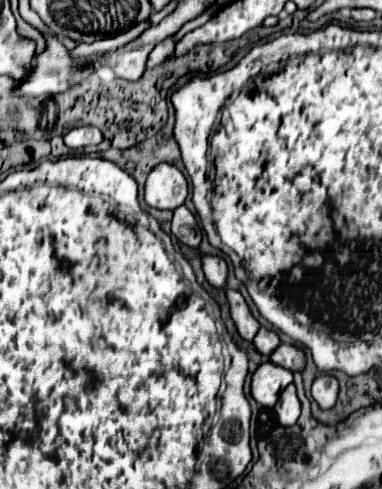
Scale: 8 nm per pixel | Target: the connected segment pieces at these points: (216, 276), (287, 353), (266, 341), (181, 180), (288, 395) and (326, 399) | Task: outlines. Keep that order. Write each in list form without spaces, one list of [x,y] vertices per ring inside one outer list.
[[[204,254],[202,256],[202,270],[204,270],[206,280],[212,286],[224,286],[226,274],[228,274],[228,266],[226,266],[226,262],[220,256],[216,256],[216,254]]]
[[[280,344],[276,348],[276,352],[270,354],[270,362],[282,366],[282,368],[288,368],[292,372],[300,372],[306,364],[306,356],[300,348],[292,346],[292,344]]]
[[[260,326],[260,330],[258,330],[256,336],[254,336],[254,346],[256,346],[256,350],[258,350],[260,354],[270,354],[278,344],[280,344],[278,334],[272,332],[272,330],[266,330],[264,326]]]
[[[156,164],[144,184],[144,202],[152,208],[174,210],[184,204],[188,196],[188,182],[184,174],[172,164]]]
[[[288,384],[288,388],[284,388],[284,392],[280,392],[280,400],[274,406],[276,414],[278,414],[278,422],[282,426],[294,426],[298,416],[300,416],[300,400],[296,396],[296,388],[294,384]]]
[[[322,374],[312,382],[310,394],[322,410],[330,410],[338,400],[338,380],[330,374]]]

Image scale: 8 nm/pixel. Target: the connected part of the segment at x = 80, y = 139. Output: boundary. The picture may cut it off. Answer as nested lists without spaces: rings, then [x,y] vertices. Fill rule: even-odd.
[[[76,126],[76,128],[70,128],[64,136],[64,144],[72,150],[78,150],[78,148],[84,148],[84,146],[96,146],[102,142],[102,132],[94,126]]]

